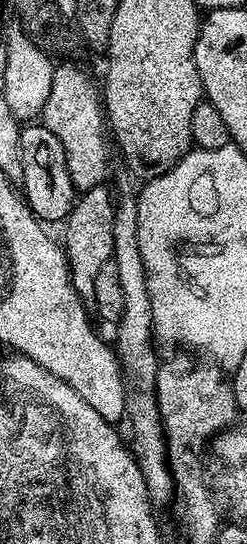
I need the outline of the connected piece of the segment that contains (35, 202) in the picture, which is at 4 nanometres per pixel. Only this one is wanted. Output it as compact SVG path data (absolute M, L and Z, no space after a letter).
M24 125L20 128L20 136L22 137L22 181L19 186L22 188L22 196L37 219L48 225L56 222L59 224L61 221L67 220L78 198L74 181L70 181L70 169L66 169L66 153L62 149L62 141L58 141L58 137L54 137L54 133L50 133L50 129L46 129L43 125L28 126L32 125Z

